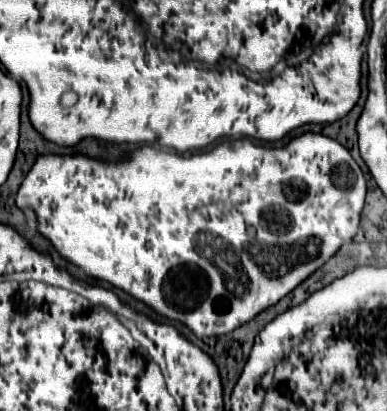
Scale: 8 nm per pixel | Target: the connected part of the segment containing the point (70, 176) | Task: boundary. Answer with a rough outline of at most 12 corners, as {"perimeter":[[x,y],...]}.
{"perimeter":[[337,141],[41,155],[39,233],[201,337],[355,237]]}

